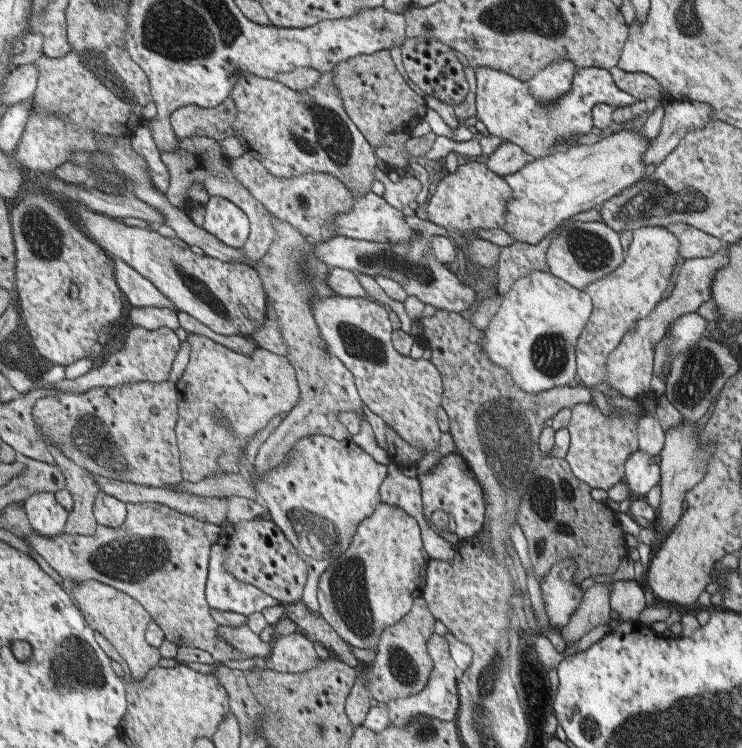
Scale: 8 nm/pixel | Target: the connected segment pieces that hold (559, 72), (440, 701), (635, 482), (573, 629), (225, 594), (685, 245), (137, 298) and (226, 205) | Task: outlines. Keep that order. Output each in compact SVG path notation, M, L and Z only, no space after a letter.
M553 60L548 66L526 80L529 91L541 103L551 103L570 92L577 66L571 60Z
M433 633L427 642L427 649L433 660L433 669L431 670L425 689L418 694L411 694L406 698L397 698L396 700L386 702L390 722L398 728L405 728L407 724L413 721L415 716L420 716L421 714L444 721L454 721L457 718L460 702L457 680L460 677L460 668L451 657L450 647L445 636Z
M644 451L632 453L625 465L624 483L627 484L630 494L646 495L661 483L659 462Z
M612 582L595 583L585 591L580 609L573 614L572 621L560 630L566 646L570 647L579 641L592 628L611 622L609 601L611 584Z
M221 541L217 542L216 562L212 562L212 590L208 590L207 596L207 601L212 602L211 608L250 617L250 614L280 604L263 590L238 580L228 571L226 562L225 546Z
M677 222L666 227L672 231L681 242L681 253L685 259L706 258L716 254L726 242L712 236L710 233L698 230L690 224Z
M117 257L115 261L116 276L119 278L120 286L134 307L152 306L176 310L175 304L137 268L120 257Z
M210 196L203 205L206 209L203 229L228 246L244 246L250 234L250 221L246 213L221 196Z

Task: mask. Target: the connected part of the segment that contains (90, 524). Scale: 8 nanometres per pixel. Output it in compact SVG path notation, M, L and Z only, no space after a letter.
M49 444L49 447L57 458L57 464L61 466L60 470L66 474L67 490L75 495L75 509L71 512L67 533L96 535L101 525L95 509L99 494L102 492L102 487L98 483L99 476L68 458L57 444Z

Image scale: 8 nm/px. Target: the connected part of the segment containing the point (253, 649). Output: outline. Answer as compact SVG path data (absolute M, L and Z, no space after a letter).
M220 625L218 634L238 652L254 658L267 658L271 653L271 643L264 642L247 625L228 627Z

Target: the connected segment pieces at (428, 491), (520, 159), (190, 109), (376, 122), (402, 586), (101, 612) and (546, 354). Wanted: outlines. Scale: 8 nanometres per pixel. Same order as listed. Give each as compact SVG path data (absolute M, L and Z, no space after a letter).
M450 453L442 457L432 470L421 475L418 481L421 485L426 518L435 510L451 514L457 524L455 533L461 541L481 532L485 524L485 502L482 497L482 488L462 455Z
M506 141L488 157L486 166L496 174L505 177L519 172L520 169L534 159L522 147Z
M234 99L221 102L220 105L201 107L196 105L183 106L170 115L171 126L174 128L176 138L220 138L220 141L234 137L237 104Z
M389 50L374 54L360 54L344 60L333 69L334 83L342 96L343 106L352 117L352 122L360 127L372 146L380 147L388 132L407 132L426 114L426 104L420 94L416 94L404 76L396 70Z
M381 502L372 516L365 518L357 528L357 534L348 550L338 554L331 565L322 573L317 597L319 616L351 646L377 648L383 630L403 620L412 604L420 596L412 596L416 590L426 586L426 568L430 555L425 549L424 538L416 519L405 510Z
M63 580L76 604L84 611L92 627L102 635L107 636L121 655L129 663L136 680L149 676L150 671L160 662L160 648L149 642L148 629L154 620L152 613L132 595L99 580L85 580L84 582L68 582Z
M540 270L515 280L512 288L500 295L499 311L484 330L480 343L490 362L504 368L514 384L520 384L530 393L570 384L576 378L576 343L594 308L591 296Z

